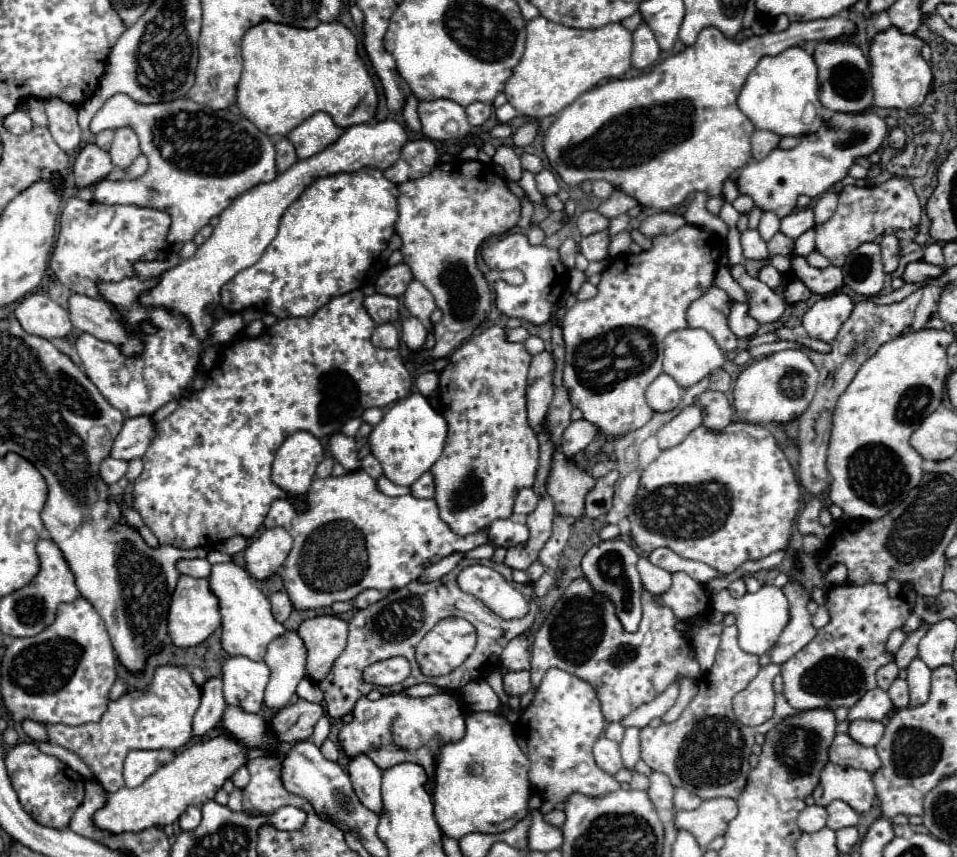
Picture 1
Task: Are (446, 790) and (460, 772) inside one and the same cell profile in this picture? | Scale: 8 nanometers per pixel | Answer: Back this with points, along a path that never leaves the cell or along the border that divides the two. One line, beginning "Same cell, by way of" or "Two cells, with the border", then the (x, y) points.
Same cell, by way of (451, 778)

